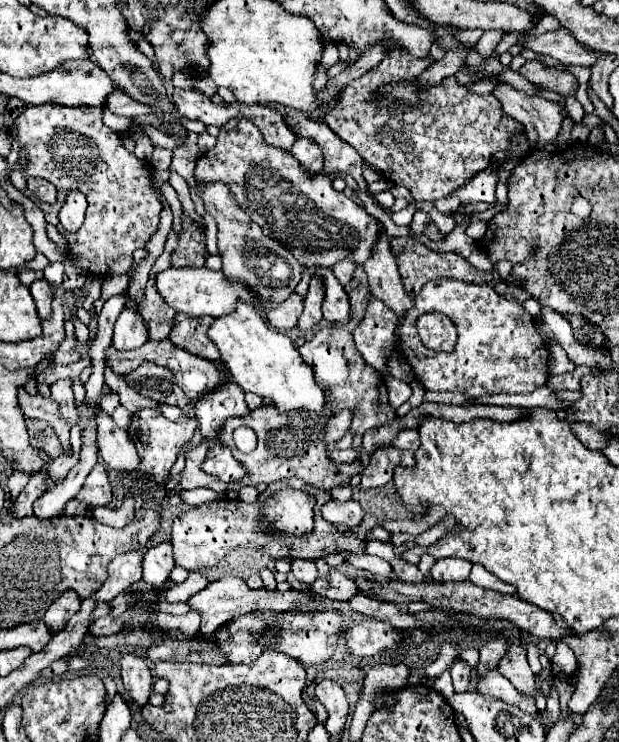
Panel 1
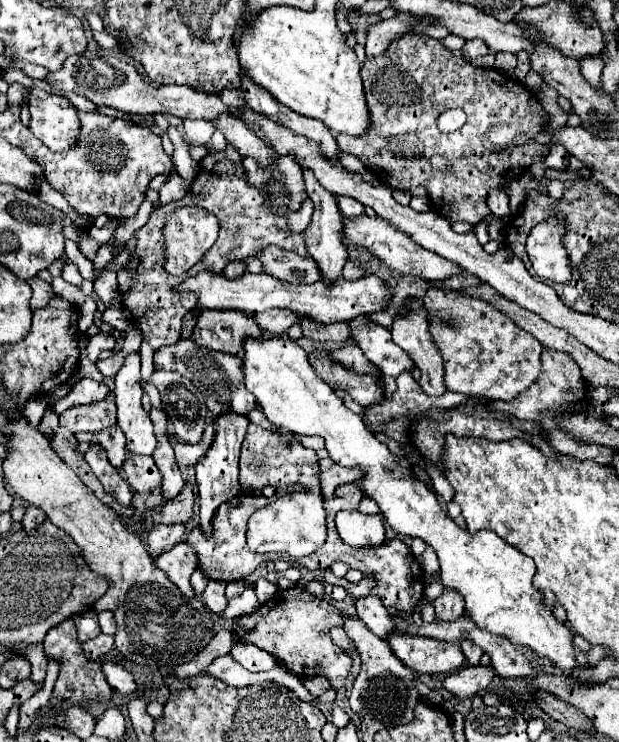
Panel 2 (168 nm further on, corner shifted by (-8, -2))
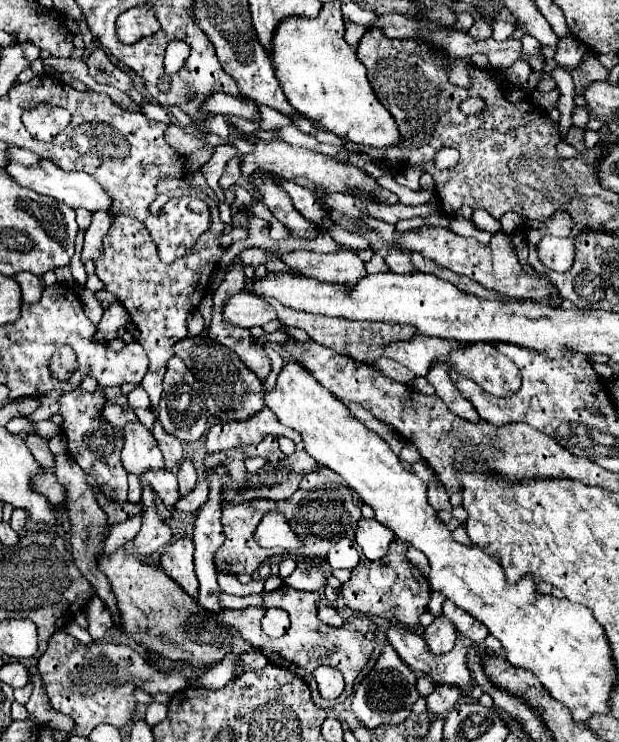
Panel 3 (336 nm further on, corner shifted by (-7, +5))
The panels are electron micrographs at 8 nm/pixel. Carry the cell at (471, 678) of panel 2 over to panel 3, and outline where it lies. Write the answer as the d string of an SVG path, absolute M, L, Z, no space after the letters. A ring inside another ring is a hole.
M437 684L435 690L427 696L427 708L433 716L441 716L447 714L459 700L461 700L461 692L457 692L457 688L453 688L453 684Z

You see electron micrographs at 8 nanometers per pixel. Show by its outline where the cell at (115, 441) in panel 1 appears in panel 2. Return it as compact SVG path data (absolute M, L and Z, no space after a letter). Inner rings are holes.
M128 455L124 463L124 475L134 493L154 491L156 487L162 485L162 473L154 465L152 457Z

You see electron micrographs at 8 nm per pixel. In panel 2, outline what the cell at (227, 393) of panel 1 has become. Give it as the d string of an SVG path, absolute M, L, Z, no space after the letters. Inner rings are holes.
M222 415L216 419L216 437L208 453L196 463L196 481L200 489L200 531L210 537L212 535L212 519L216 509L224 503L230 501L240 493L240 483L238 483L238 457L240 457L240 445L246 435L248 419L242 419L242 415Z

